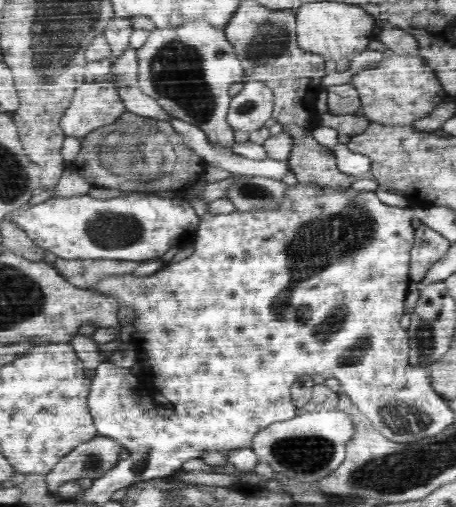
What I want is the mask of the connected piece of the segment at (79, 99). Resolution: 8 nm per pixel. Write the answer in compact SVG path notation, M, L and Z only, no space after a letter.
M111 79L84 81L60 119L61 129L66 136L84 138L94 129L112 124L125 110L116 84Z

